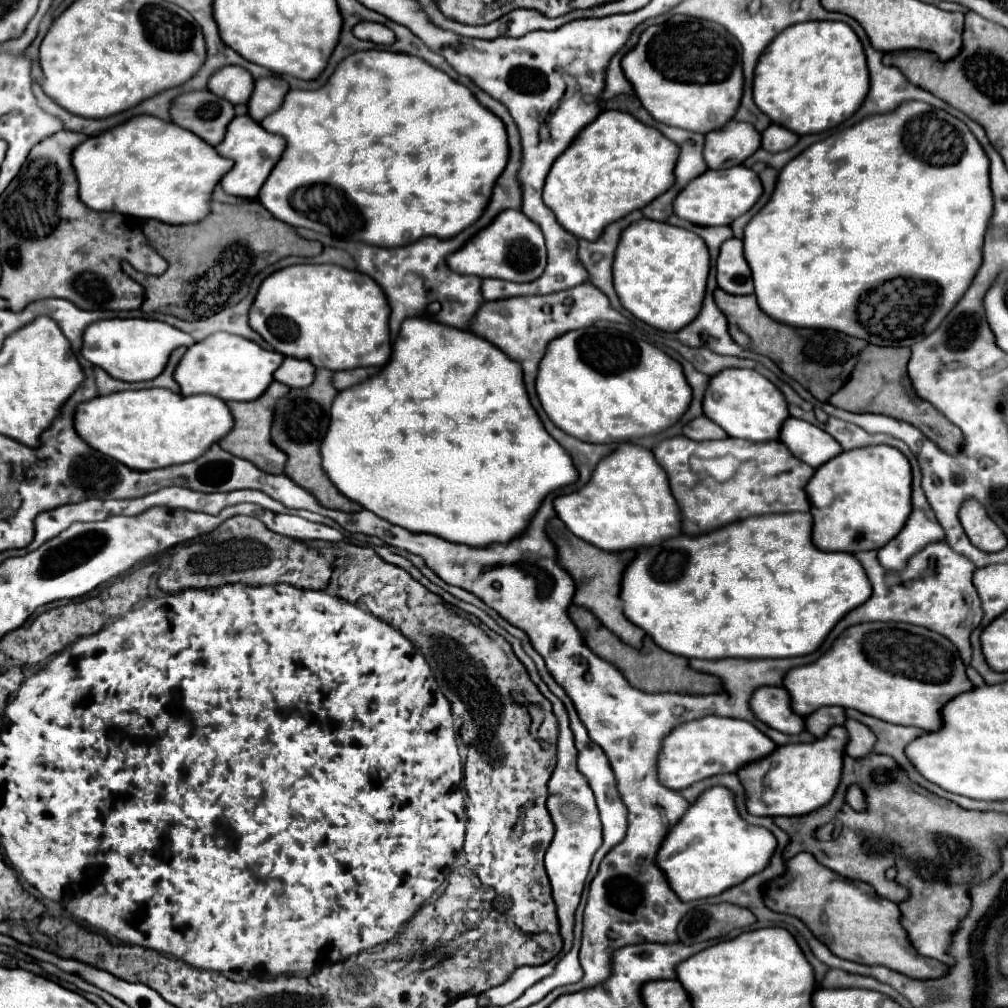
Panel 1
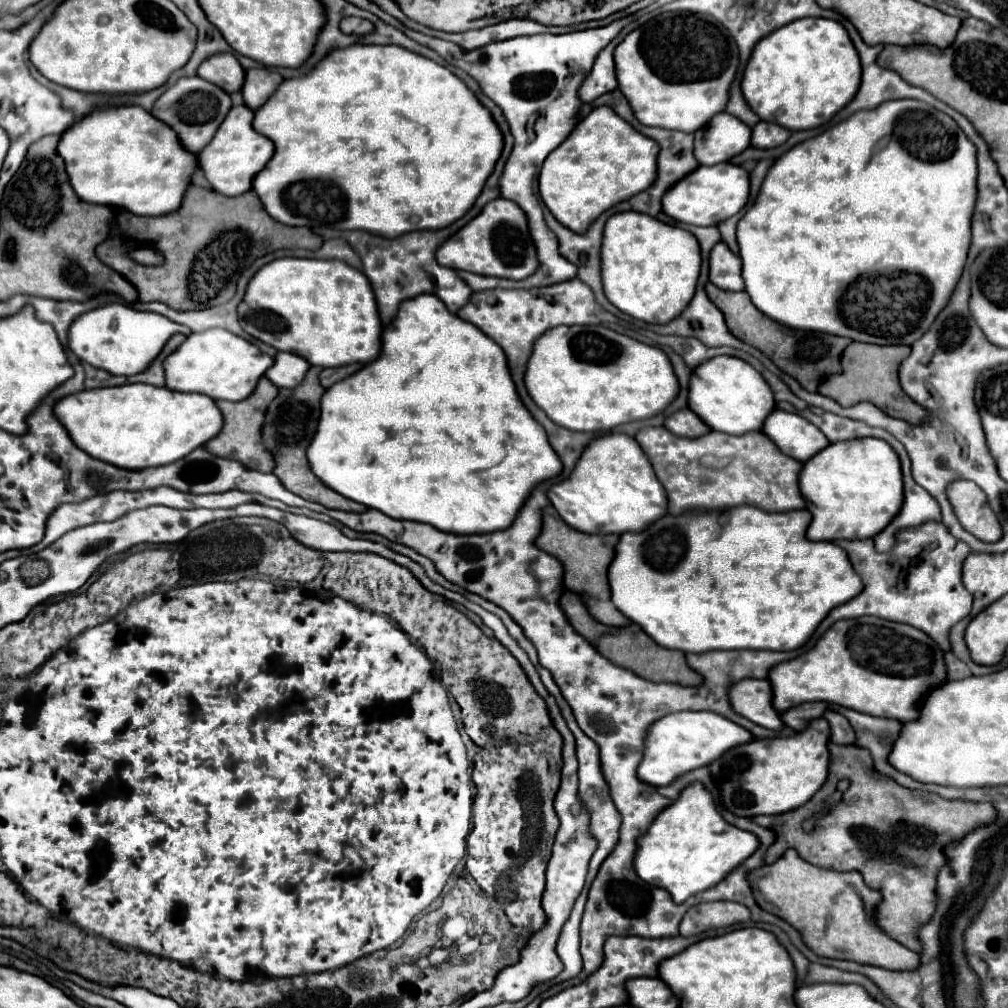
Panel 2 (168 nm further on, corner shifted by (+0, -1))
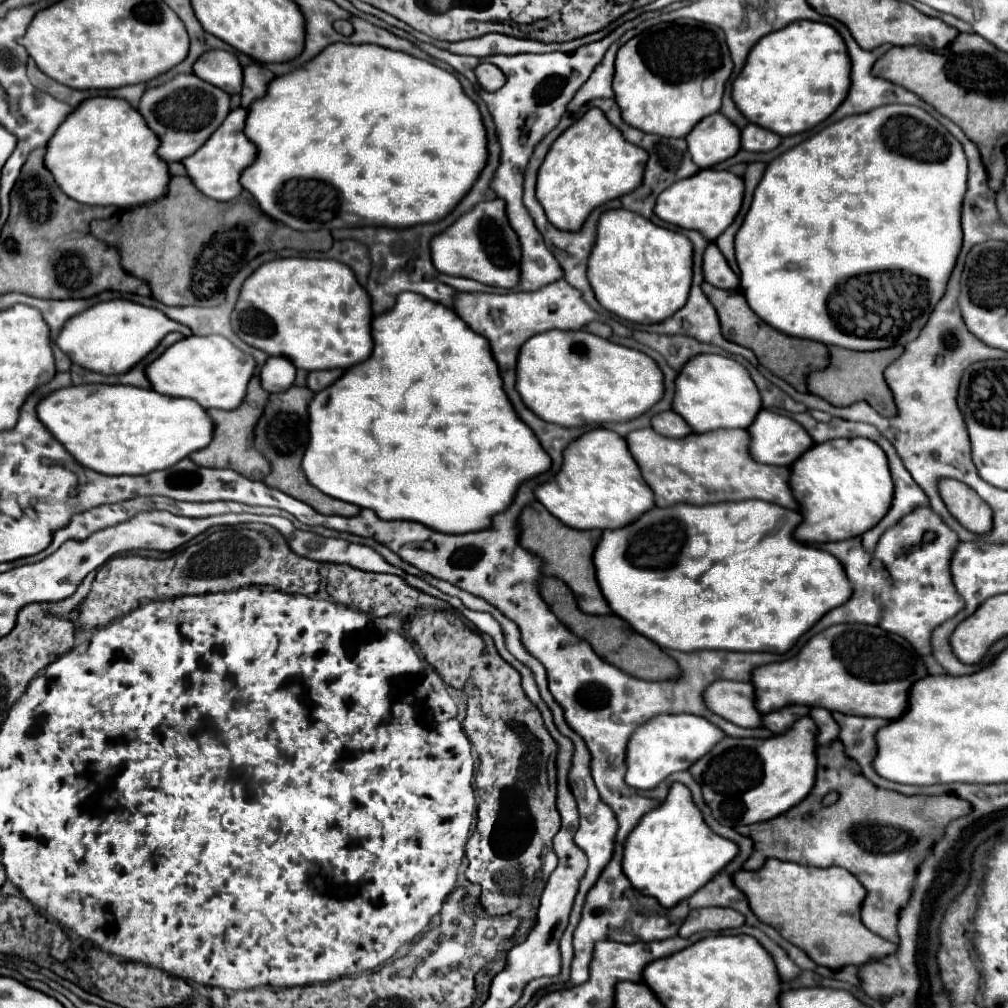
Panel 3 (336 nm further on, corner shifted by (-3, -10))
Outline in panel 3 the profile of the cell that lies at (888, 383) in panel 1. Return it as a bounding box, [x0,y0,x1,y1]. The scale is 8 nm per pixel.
[807,347,903,417]

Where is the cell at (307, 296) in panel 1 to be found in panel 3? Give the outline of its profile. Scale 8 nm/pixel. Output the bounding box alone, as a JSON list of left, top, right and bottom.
[231,257,373,369]

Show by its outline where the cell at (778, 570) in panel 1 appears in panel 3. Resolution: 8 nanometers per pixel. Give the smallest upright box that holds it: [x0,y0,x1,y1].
[593,501,853,653]

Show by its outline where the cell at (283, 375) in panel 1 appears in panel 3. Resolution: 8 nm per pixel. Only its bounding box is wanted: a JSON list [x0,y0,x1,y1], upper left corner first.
[259,357,295,393]

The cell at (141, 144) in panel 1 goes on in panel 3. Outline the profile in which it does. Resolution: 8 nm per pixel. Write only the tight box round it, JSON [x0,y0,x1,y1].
[45,97,169,209]

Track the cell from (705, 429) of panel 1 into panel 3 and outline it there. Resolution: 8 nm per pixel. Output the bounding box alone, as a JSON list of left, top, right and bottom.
[651,411,691,437]

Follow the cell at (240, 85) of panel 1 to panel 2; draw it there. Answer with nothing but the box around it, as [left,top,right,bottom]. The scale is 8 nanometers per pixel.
[198,54,246,94]

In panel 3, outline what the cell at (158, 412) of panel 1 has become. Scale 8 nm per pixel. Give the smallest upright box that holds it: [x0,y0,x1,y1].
[37,383,213,475]

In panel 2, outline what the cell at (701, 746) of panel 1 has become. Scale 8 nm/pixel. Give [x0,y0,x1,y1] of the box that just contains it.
[638,712,754,786]

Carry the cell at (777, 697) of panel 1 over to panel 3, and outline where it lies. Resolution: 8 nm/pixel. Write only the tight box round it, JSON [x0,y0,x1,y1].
[703,679,761,727]

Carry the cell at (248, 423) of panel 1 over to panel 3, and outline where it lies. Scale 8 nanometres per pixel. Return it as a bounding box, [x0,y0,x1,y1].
[189,375,269,481]

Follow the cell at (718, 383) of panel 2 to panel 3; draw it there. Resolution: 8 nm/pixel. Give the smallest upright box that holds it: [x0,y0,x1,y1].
[673,353,761,433]

